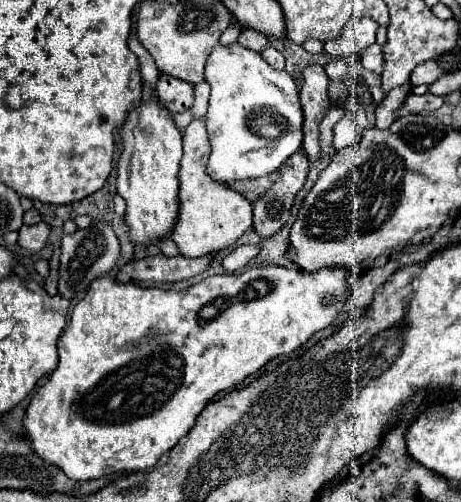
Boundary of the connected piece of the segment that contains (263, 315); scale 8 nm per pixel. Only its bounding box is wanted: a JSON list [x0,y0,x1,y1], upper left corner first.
[23,264,349,480]

